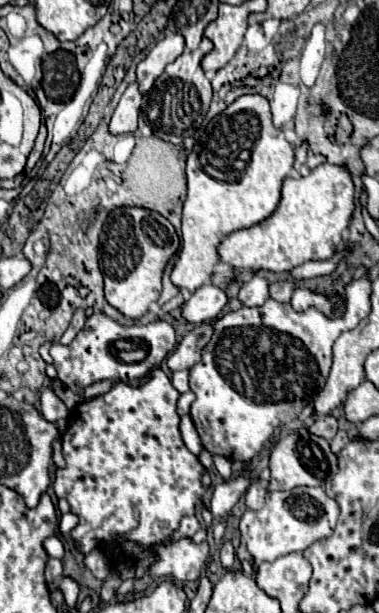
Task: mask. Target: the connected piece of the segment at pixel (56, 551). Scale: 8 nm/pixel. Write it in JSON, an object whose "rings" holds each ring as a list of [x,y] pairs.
{"rings":[[[58,536],[46,538],[44,540],[44,548],[46,548],[48,556],[52,556],[52,558],[64,558],[64,546],[62,546],[62,542],[60,542]]]}

